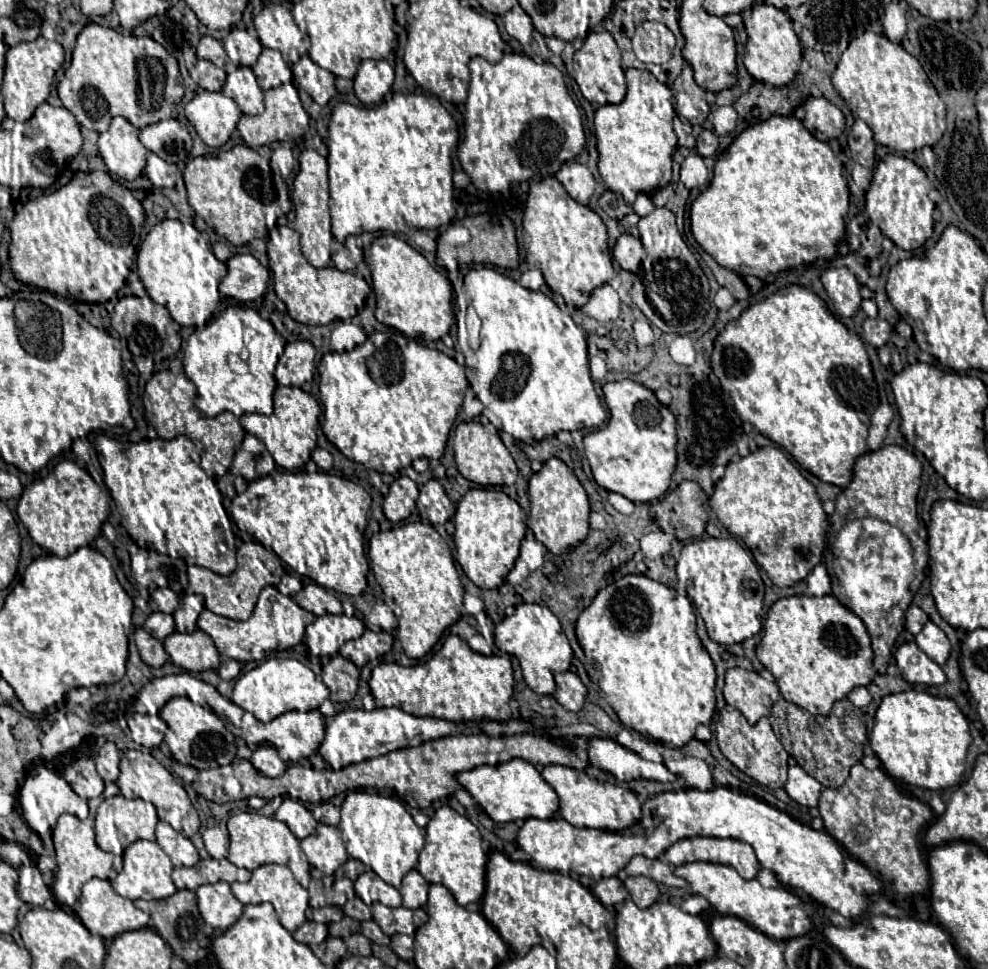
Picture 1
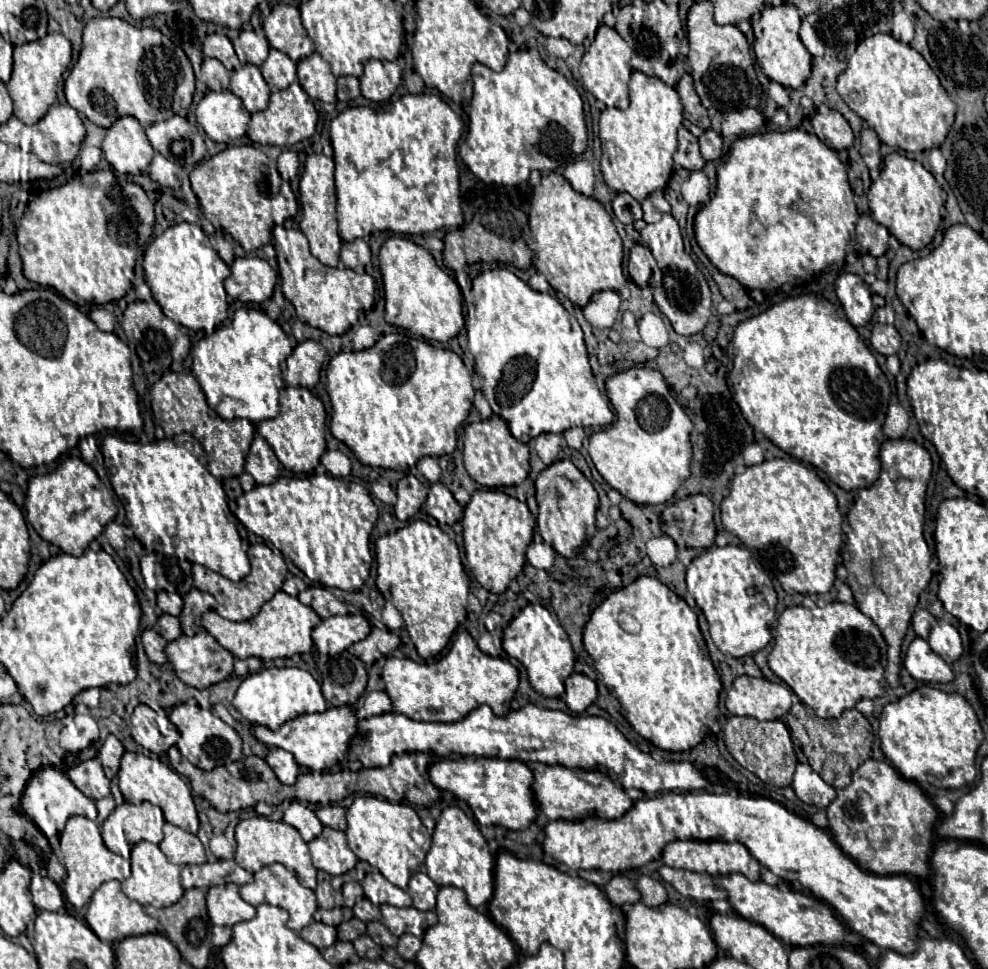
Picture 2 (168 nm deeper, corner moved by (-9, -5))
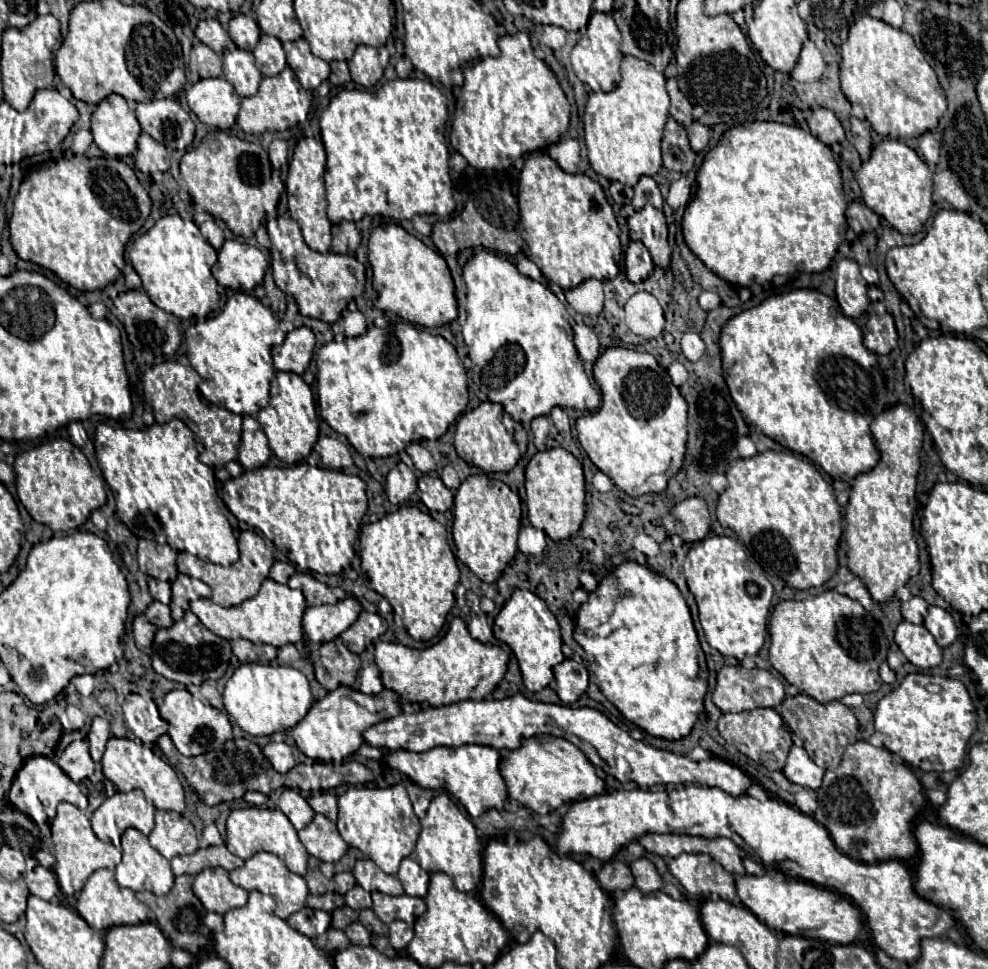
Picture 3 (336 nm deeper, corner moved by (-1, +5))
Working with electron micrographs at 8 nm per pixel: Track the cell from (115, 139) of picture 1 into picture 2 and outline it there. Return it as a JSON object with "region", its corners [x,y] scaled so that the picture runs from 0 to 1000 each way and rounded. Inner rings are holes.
{"region":[[[126,120],[109,132],[103,147],[103,157],[113,173],[121,180],[142,180],[148,178],[156,153],[152,151],[146,132],[134,120]]]}

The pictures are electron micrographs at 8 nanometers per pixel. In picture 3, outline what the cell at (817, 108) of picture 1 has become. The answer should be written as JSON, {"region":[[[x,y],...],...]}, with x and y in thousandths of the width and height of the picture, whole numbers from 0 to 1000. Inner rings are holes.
{"region":[[[826,111],[822,120],[818,122],[818,130],[820,130],[822,140],[832,144],[836,151],[850,149],[854,144],[854,132],[850,124],[838,111]]]}

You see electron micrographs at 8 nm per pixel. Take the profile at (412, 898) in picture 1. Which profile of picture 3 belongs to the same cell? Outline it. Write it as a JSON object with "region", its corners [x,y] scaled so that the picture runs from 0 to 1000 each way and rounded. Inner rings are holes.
{"region":[[[409,885],[401,904],[407,910],[409,921],[413,925],[423,925],[423,927],[431,925],[435,902],[419,885]]]}

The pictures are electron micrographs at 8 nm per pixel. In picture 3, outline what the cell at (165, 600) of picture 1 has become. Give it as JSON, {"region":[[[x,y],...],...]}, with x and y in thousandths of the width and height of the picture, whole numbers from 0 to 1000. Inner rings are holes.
{"region":[[[150,596],[150,607],[156,619],[172,623],[172,603],[170,601],[160,601],[156,596]]]}

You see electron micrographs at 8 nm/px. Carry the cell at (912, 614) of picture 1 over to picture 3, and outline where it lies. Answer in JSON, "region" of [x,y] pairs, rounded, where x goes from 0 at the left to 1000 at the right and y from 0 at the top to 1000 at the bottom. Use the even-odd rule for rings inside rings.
{"region":[[[923,615],[919,621],[913,621],[913,636],[923,644],[933,644],[939,634],[939,623],[931,615]]]}

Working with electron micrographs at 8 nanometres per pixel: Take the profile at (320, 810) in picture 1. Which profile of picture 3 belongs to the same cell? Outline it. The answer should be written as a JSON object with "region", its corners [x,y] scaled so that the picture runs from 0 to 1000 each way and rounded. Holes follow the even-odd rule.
{"region":[[[318,816],[312,824],[312,830],[318,834],[318,838],[328,840],[336,848],[340,848],[342,842],[342,832],[340,832],[340,821],[331,816]]]}

